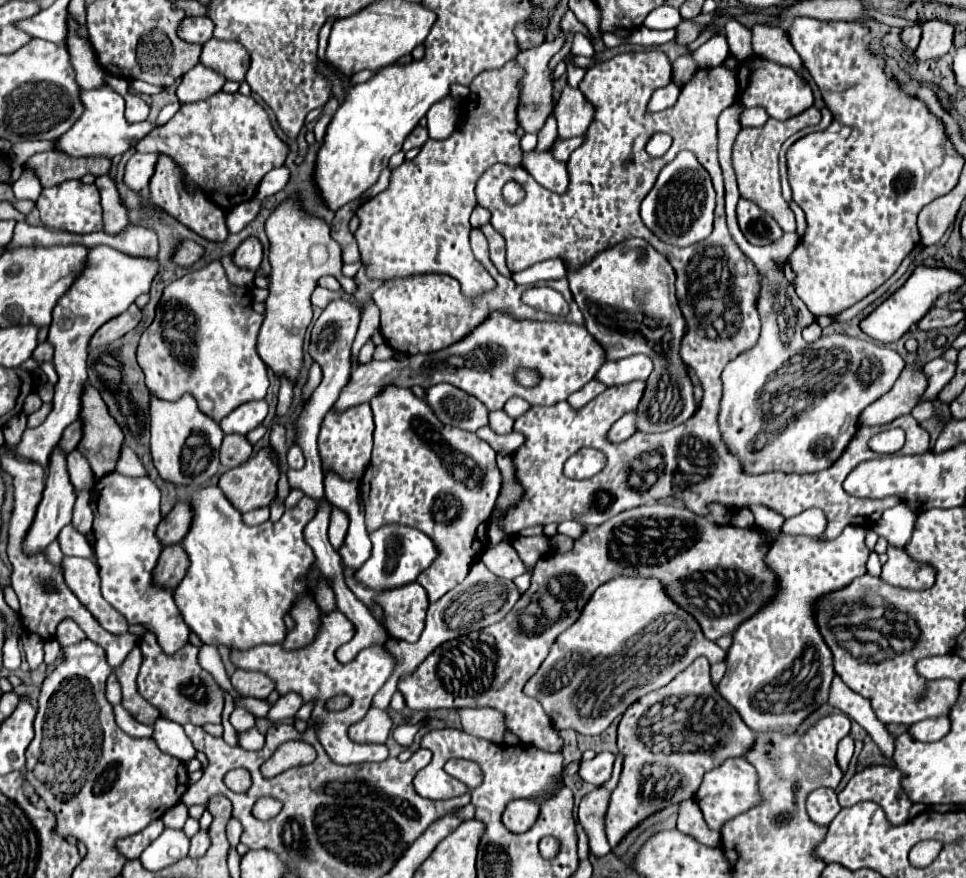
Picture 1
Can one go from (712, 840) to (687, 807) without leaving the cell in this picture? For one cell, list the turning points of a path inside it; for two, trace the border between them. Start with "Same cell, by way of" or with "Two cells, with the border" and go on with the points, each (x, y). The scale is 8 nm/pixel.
Same cell, by way of (698, 824)

